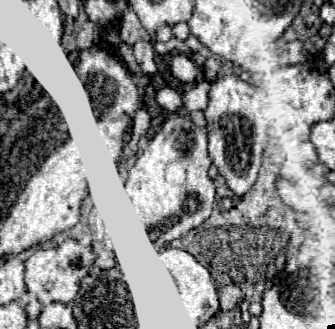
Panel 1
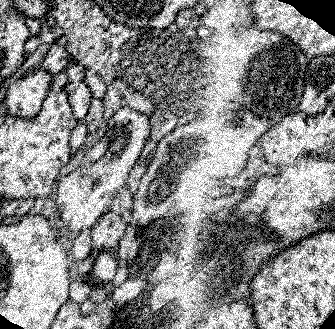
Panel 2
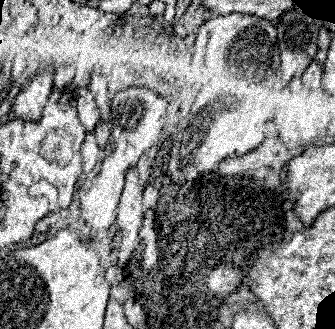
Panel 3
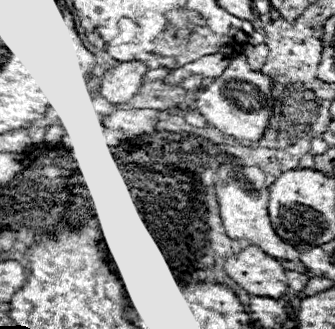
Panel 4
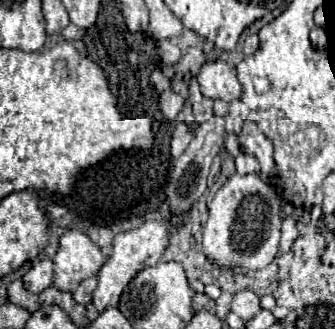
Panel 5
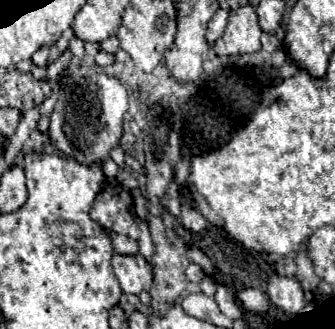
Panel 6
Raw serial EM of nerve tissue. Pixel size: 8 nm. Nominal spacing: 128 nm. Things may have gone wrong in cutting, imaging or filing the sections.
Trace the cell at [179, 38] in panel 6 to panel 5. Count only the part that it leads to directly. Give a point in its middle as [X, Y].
[143, 248]

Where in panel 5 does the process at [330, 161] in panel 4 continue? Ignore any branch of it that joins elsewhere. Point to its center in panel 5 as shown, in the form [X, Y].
[202, 302]

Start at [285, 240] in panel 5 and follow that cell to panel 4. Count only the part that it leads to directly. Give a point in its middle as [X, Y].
[256, 56]

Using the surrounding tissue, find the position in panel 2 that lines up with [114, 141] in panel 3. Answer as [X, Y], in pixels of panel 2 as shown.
[103, 146]

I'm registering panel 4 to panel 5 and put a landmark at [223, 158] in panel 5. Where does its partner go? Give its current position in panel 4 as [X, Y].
[187, 111]

